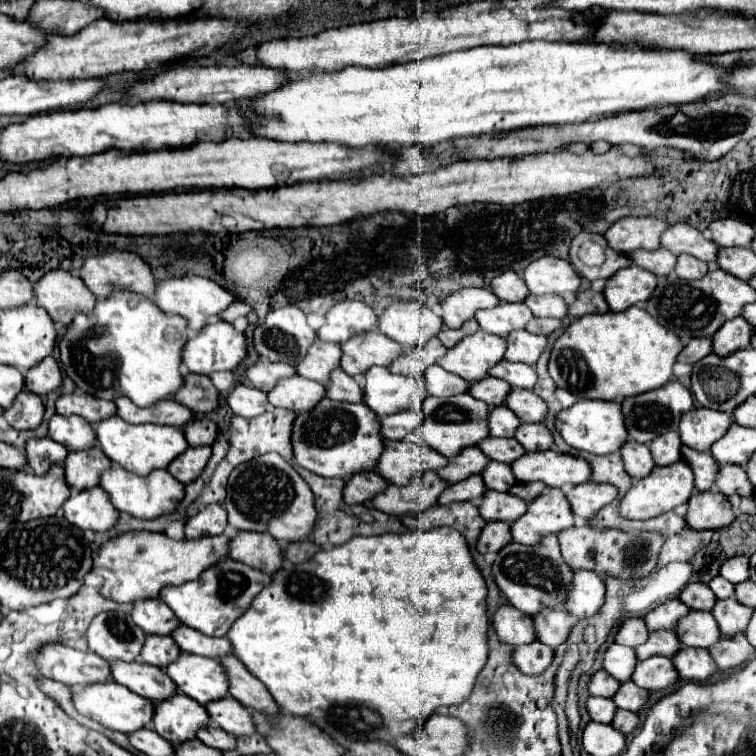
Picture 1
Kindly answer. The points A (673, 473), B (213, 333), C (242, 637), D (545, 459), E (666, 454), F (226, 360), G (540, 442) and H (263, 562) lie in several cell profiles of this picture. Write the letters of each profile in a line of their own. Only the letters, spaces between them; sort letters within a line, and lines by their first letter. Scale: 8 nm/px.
A
B F
C
D
E
G
H

